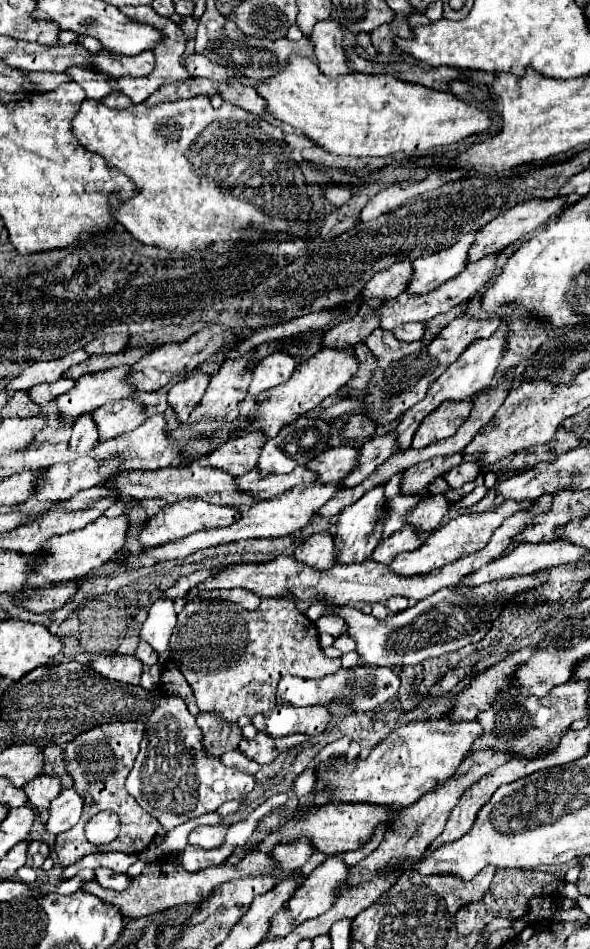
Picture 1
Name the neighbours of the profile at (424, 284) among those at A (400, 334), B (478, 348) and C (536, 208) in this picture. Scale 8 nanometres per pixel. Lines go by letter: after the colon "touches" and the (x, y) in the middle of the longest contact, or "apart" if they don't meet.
A: apart
B: apart
C: touches (470, 247)

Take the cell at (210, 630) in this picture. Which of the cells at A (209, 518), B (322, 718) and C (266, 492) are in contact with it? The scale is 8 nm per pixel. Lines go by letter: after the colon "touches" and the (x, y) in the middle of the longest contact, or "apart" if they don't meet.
A: apart
B: touches (264, 711)
C: apart

